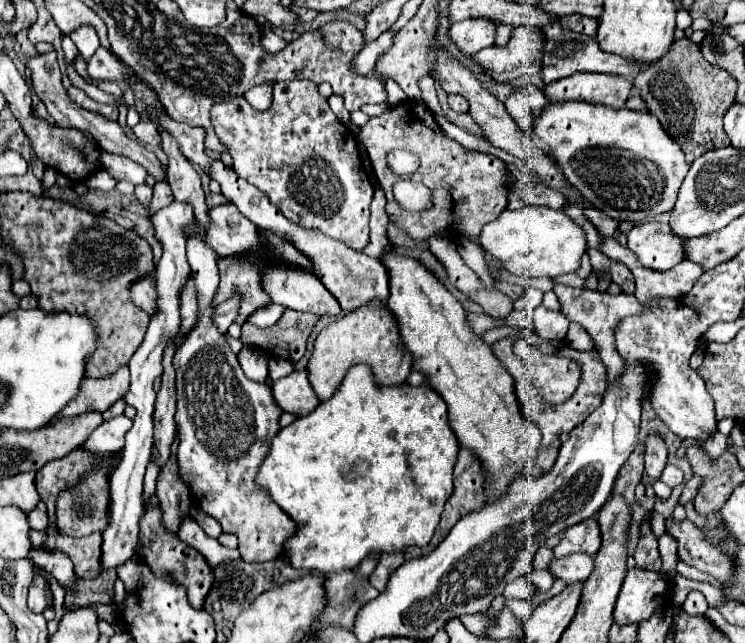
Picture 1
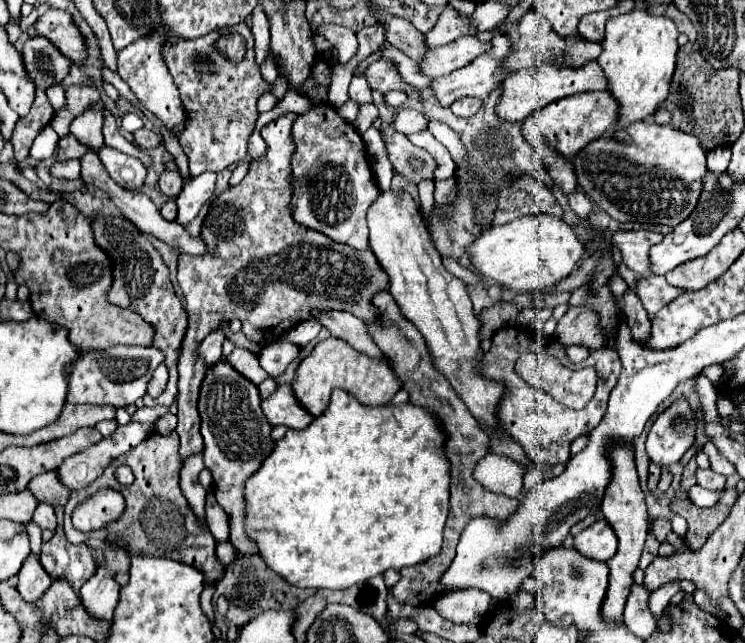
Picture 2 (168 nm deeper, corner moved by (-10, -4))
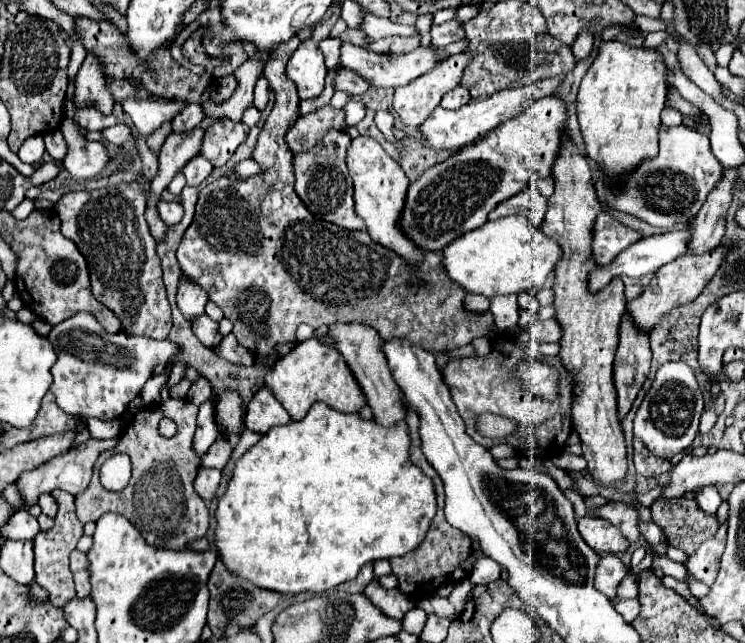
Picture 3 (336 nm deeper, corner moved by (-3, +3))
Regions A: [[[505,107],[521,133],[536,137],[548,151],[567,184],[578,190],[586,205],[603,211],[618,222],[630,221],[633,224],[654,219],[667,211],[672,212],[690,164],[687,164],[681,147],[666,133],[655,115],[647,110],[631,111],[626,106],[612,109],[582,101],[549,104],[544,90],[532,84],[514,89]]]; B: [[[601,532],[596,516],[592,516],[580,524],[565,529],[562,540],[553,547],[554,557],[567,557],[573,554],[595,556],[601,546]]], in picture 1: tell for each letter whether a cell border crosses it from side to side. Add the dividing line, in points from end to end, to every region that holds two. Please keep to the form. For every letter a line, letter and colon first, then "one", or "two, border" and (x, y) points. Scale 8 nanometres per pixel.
A: two, border (548, 103), (533, 124), (532, 133), (534, 136)
B: one

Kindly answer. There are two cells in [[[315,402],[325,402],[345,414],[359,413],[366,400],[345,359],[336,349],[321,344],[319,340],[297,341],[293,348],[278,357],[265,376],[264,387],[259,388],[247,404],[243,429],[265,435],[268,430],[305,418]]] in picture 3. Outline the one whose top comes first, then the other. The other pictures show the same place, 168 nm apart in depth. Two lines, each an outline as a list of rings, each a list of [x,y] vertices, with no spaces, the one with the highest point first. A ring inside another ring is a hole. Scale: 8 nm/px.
[[[319,340],[297,341],[293,348],[278,357],[271,371],[265,376],[264,388],[268,388],[291,416],[291,421],[305,418],[315,402],[325,402],[345,414],[359,413],[366,400],[345,359],[336,349],[321,344]]]
[[[259,388],[247,404],[244,412],[243,429],[265,435],[268,430],[279,425],[289,424],[291,416],[268,388]]]

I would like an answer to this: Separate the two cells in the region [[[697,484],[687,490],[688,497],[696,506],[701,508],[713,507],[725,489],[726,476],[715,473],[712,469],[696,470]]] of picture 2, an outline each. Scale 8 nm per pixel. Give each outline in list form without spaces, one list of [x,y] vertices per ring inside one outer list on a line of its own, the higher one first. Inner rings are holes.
[[[698,468],[696,470],[696,479],[697,479],[697,485],[700,485],[700,487],[704,487],[704,489],[715,491],[715,492],[721,492],[723,489],[725,489],[726,485],[726,476],[720,475],[718,473],[715,473],[712,469],[701,469]]]
[[[692,485],[687,490],[688,497],[696,506],[701,508],[713,507],[718,502],[721,492],[710,491],[700,487],[700,485]]]

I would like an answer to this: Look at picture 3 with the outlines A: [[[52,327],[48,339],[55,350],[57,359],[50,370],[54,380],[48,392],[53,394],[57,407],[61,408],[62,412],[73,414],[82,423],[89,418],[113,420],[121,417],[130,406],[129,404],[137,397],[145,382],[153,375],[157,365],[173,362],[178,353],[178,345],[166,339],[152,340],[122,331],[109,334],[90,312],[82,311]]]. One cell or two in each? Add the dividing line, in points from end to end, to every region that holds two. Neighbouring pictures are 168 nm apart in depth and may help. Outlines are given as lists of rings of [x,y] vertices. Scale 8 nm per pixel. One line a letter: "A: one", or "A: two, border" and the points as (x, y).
A: one

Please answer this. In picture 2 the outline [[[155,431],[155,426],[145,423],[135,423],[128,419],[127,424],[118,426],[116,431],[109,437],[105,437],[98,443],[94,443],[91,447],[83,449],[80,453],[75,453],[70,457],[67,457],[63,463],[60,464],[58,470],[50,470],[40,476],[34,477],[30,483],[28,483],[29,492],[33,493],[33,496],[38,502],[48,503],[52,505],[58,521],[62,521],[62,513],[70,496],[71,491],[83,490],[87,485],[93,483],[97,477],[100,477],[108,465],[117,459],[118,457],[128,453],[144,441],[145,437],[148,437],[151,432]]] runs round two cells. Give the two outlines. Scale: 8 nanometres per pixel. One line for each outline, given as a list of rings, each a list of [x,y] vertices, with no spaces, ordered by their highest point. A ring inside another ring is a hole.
[[[128,419],[127,424],[121,427],[118,426],[116,431],[109,437],[105,437],[98,441],[98,443],[94,443],[91,447],[83,449],[80,453],[75,453],[75,455],[67,457],[65,461],[60,464],[60,467],[58,467],[59,481],[64,482],[64,485],[69,487],[72,491],[83,490],[87,485],[93,483],[97,477],[100,477],[114,459],[135,448],[136,445],[144,441],[144,438],[148,437],[153,431],[155,431],[155,426],[152,424],[147,422],[135,423]]]
[[[50,470],[34,477],[27,488],[38,502],[52,505],[58,521],[62,521],[62,513],[72,490],[59,481],[57,470]]]

